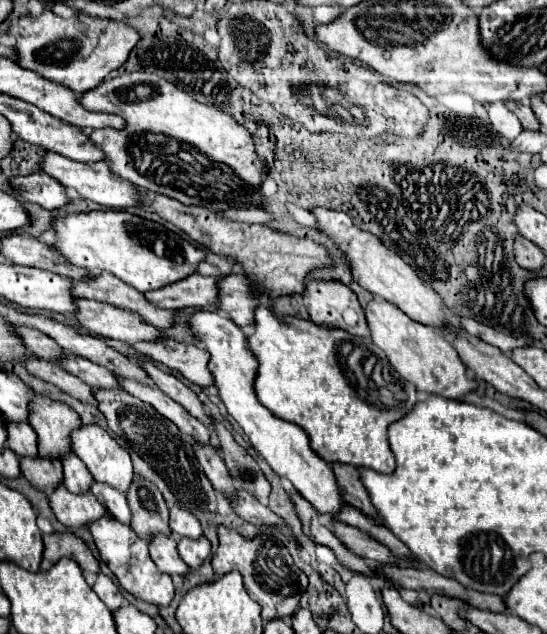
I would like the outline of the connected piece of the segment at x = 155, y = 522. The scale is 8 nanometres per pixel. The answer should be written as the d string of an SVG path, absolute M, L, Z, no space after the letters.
M134 476L130 490L126 492L126 500L132 512L130 526L138 536L150 538L154 532L170 532L168 508L156 484Z

